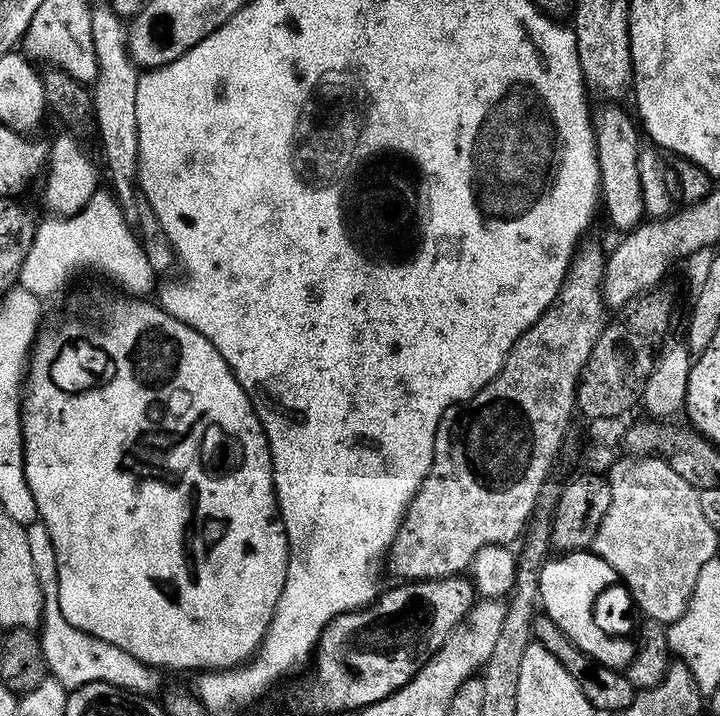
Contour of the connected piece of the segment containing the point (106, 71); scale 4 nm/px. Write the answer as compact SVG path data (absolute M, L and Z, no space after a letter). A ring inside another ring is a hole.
M100 4L92 8L91 38L94 41L96 79L92 82L94 124L98 126L102 154L110 176L117 203L127 206L134 200L135 184L139 177L137 132L137 65L128 53L127 25L110 7Z

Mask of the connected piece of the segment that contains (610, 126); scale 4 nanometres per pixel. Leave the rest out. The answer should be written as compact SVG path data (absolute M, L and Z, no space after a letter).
M607 103L598 116L591 117L592 130L596 141L596 165L600 171L600 194L602 208L608 211L608 220L620 231L627 234L645 219L642 181L638 172L641 147L636 138L637 125L615 103Z

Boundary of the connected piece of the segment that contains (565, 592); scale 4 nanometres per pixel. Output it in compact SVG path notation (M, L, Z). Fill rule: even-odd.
M591 550L583 552L566 552L548 558L542 566L540 578L539 603L543 615L551 618L570 637L586 655L611 668L627 669L628 664L636 657L637 641L623 636L627 626L627 599L615 600L614 597L600 596L607 588L618 584L618 577L603 558ZM604 627L608 627L607 632Z

